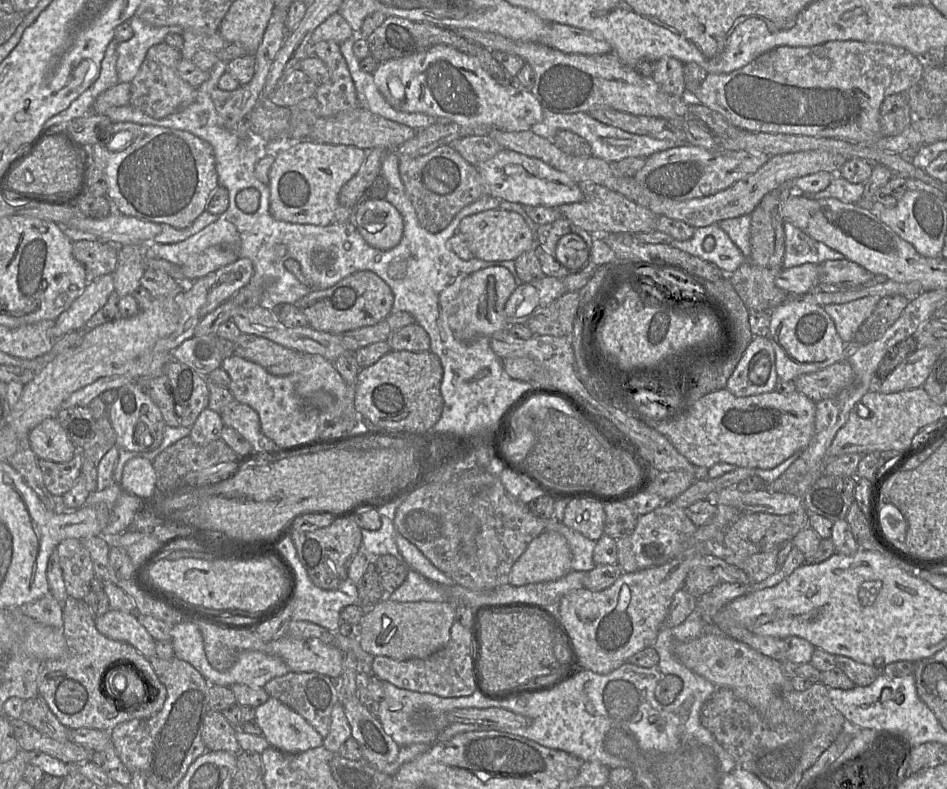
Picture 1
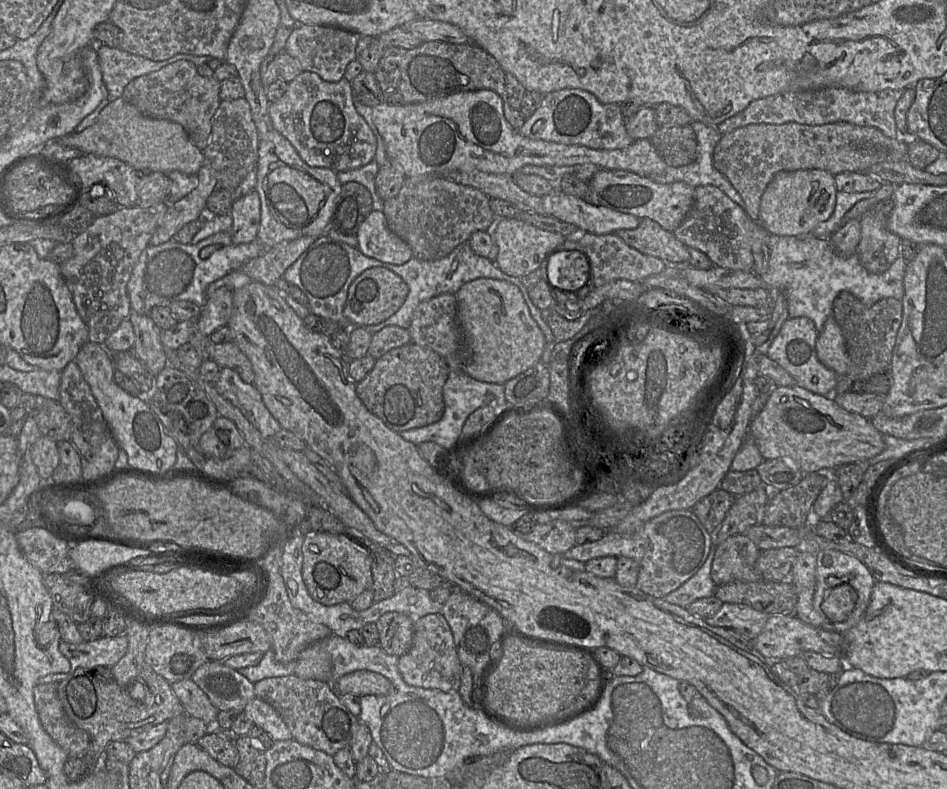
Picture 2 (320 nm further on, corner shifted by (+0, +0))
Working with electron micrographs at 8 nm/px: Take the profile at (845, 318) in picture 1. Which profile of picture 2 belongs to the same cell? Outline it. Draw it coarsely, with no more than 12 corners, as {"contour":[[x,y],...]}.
{"contour":[[768,236],[767,289],[820,333],[848,291],[901,300],[908,261],[867,271],[829,238]]}

